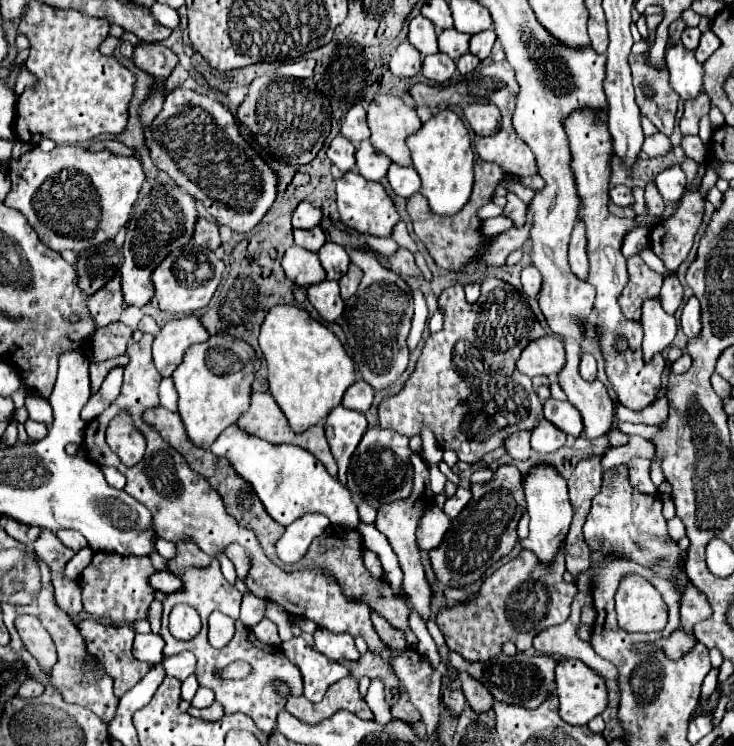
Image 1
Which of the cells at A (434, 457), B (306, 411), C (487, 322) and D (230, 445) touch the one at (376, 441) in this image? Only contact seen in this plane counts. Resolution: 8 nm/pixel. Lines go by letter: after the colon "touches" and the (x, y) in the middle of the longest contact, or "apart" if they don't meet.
A: touches (422, 444)
B: apart
C: touches (398, 432)
D: touches (351, 492)

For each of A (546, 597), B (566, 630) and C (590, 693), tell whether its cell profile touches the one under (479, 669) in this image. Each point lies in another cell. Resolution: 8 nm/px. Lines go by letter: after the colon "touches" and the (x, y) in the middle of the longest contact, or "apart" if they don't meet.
A: touches (486, 659)
B: touches (542, 653)
C: touches (555, 677)

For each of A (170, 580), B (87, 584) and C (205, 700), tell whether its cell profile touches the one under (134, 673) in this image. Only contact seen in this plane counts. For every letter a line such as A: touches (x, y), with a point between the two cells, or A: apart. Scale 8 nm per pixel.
A: apart
B: touches (108, 621)
C: apart

